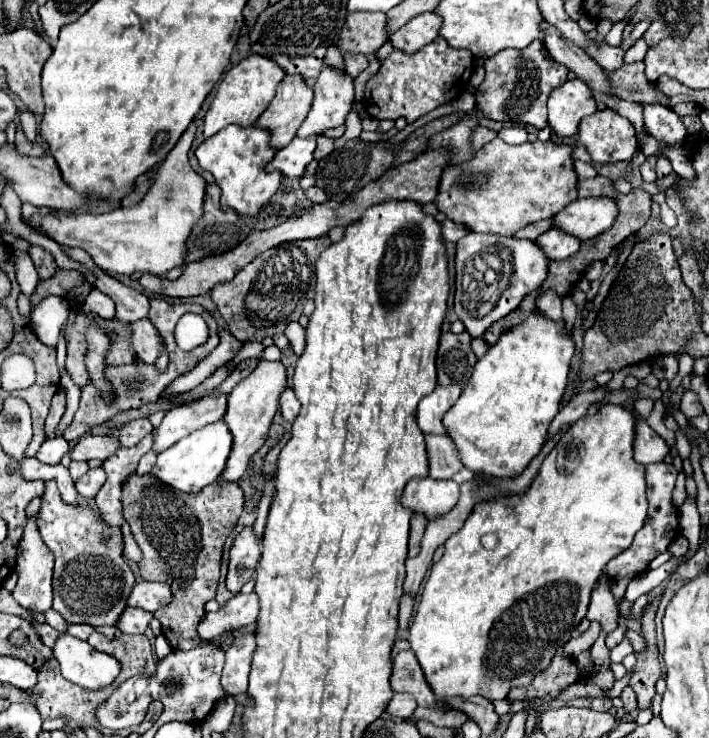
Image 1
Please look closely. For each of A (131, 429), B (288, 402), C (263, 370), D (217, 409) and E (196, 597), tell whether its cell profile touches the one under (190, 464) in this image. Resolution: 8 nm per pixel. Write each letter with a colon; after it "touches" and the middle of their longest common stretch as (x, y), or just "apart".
A: apart
B: apart
C: touches (230, 449)
D: touches (190, 433)
E: touches (174, 488)

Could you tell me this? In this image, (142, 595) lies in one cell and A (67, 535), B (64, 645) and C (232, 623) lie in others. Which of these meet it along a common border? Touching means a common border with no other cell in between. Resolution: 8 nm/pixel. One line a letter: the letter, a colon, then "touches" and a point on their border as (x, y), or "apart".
A: touches (129, 593)
B: apart
C: apart

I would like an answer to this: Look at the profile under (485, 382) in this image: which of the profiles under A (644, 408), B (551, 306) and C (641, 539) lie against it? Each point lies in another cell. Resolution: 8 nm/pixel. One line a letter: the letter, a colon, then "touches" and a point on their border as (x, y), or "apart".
A: apart
B: touches (548, 318)
C: apart

